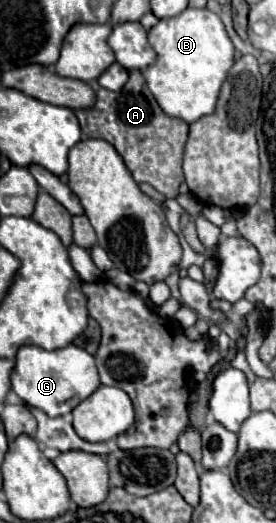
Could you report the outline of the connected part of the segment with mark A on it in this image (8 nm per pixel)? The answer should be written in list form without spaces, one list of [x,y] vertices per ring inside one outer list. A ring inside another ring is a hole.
[[[131,71],[129,81],[119,93],[101,87],[95,95],[97,101],[93,107],[75,111],[83,135],[111,143],[123,157],[125,167],[137,183],[149,183],[167,199],[175,199],[179,185],[183,183],[181,155],[189,135],[189,125],[183,119],[169,117],[161,111],[155,97],[145,85],[141,71]]]

